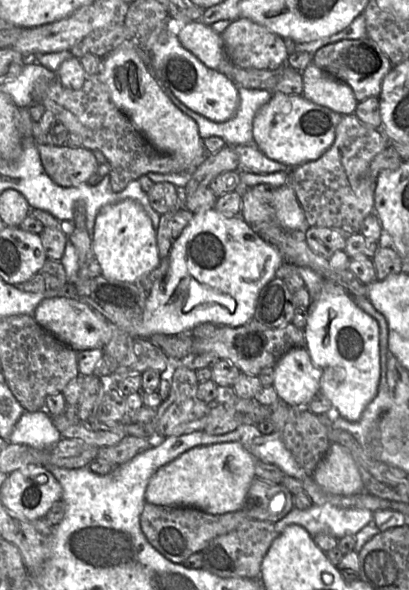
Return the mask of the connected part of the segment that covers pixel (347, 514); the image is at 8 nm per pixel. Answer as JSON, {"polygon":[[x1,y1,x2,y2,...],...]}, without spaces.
{"polygon":[[331,504,312,505,309,509,293,508,287,516,274,524,280,534,289,525,306,529,312,539,318,534,332,535,337,539,355,536,373,520,373,512,368,509,345,509]]}

